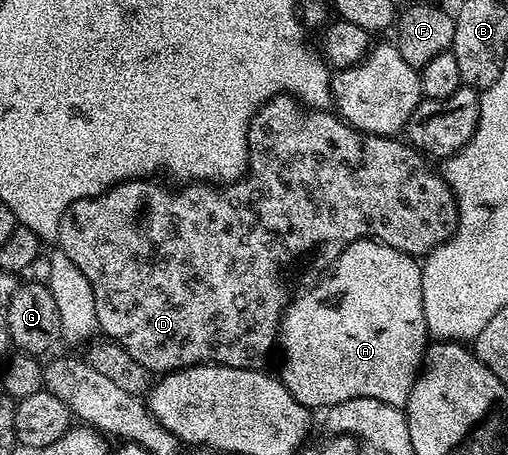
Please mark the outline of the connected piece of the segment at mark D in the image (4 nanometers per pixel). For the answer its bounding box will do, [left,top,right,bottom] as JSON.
[57,95,459,374]

